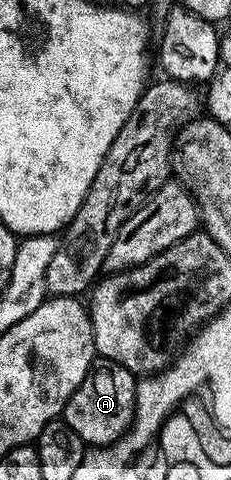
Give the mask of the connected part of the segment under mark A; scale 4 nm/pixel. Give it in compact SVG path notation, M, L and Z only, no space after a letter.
M96 359L79 389L67 400L61 418L73 426L73 430L77 430L84 445L105 448L109 444L116 444L135 419L136 387L136 373L125 370L125 366L112 360Z

